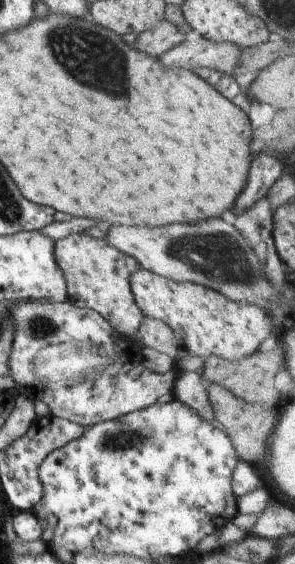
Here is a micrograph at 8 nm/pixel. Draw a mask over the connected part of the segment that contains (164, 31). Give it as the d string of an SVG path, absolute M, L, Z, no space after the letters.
M162 19L154 28L138 33L131 47L149 57L159 57L180 44L187 36L174 24Z

